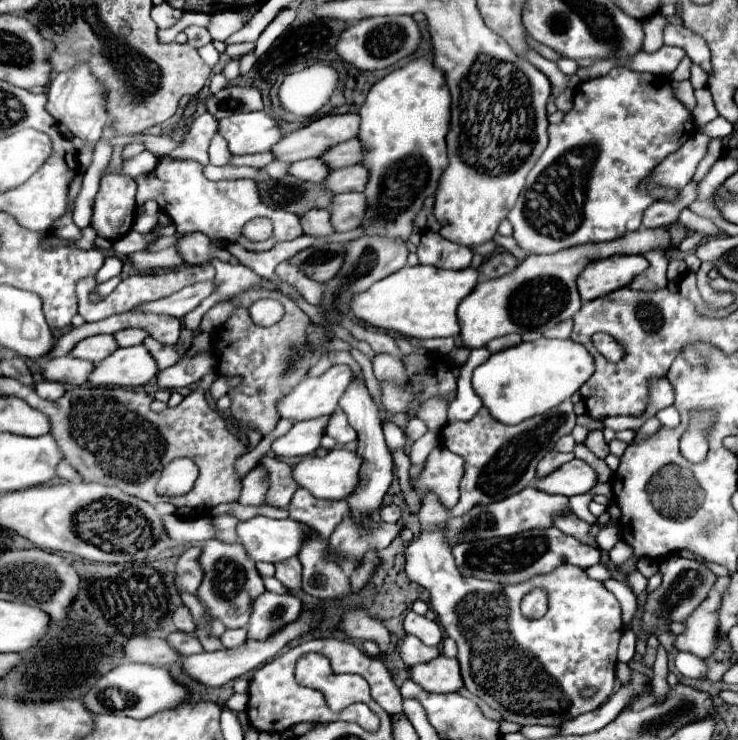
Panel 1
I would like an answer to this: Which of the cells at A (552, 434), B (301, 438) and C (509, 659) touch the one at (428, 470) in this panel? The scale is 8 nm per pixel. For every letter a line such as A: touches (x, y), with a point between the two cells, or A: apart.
A: touches (463, 473)
B: apart
C: touches (437, 500)

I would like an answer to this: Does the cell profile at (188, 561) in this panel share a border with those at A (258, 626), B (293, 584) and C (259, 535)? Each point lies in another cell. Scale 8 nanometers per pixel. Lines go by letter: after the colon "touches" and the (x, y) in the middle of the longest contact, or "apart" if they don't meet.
A: apart
B: apart
C: apart

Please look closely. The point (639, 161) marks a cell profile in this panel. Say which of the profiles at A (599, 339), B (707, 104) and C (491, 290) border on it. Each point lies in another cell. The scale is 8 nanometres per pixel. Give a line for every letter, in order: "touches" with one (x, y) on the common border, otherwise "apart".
A: apart
B: touches (693, 119)
C: touches (587, 242)

